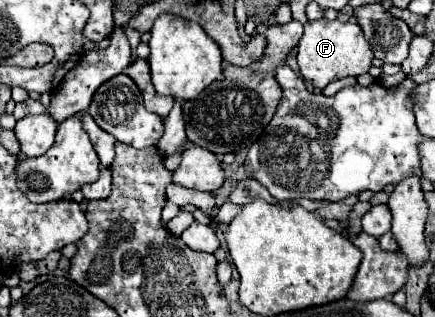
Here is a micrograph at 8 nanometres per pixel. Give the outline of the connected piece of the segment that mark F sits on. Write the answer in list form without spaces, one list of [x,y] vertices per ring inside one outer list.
[[[316,19],[308,21],[304,25],[304,35],[298,43],[298,67],[302,77],[316,89],[324,89],[330,81],[342,79],[342,77],[358,77],[362,73],[368,73],[372,65],[372,49],[368,41],[364,39],[364,33],[358,23],[348,23],[348,21],[326,21],[326,19]]]

